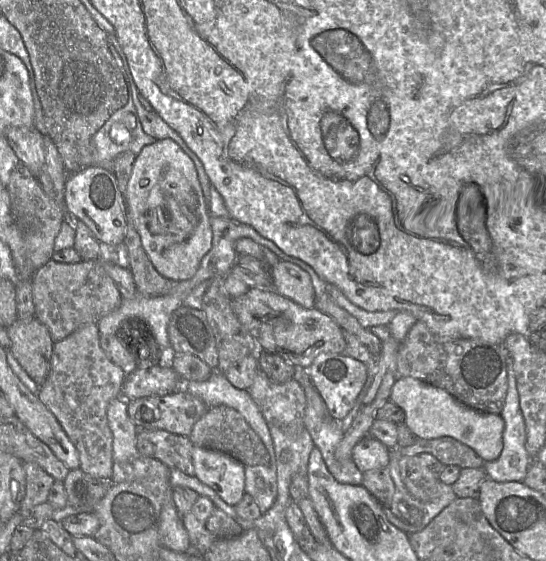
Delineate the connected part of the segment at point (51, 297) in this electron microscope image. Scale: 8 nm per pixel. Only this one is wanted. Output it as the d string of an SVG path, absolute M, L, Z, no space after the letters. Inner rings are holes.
M50 259L35 271L31 279L35 317L50 330L54 343L62 341L84 324L97 323L120 306L123 298L99 261L61 263Z

